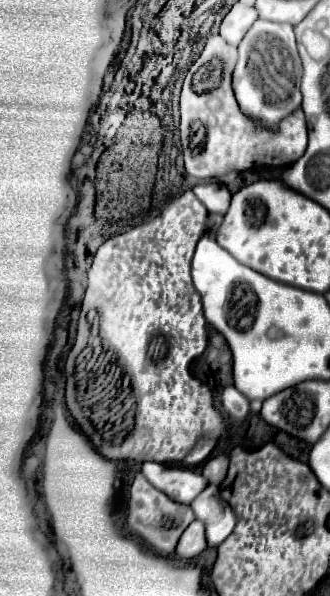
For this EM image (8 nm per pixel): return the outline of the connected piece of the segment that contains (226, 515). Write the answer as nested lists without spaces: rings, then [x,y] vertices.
[[[205,489],[191,503],[195,516],[205,524],[209,548],[219,546],[235,528],[237,516],[229,504],[219,498],[219,491]]]

